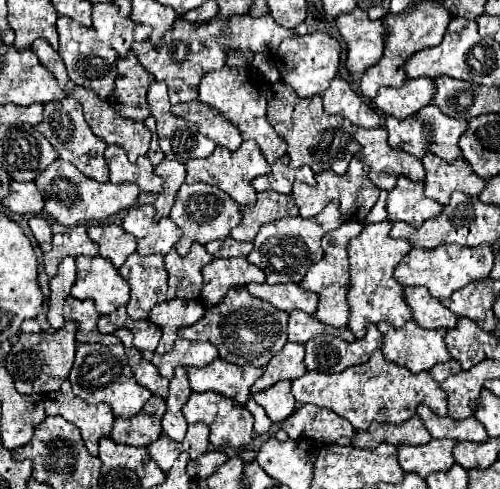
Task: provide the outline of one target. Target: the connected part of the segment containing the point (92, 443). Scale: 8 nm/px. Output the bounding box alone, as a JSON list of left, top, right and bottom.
[46,381,114,455]

